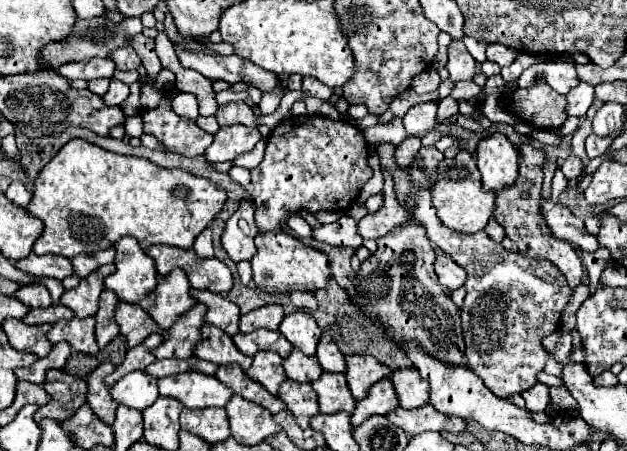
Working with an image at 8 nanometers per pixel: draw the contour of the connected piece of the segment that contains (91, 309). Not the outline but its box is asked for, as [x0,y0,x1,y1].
[61,264,115,318]

